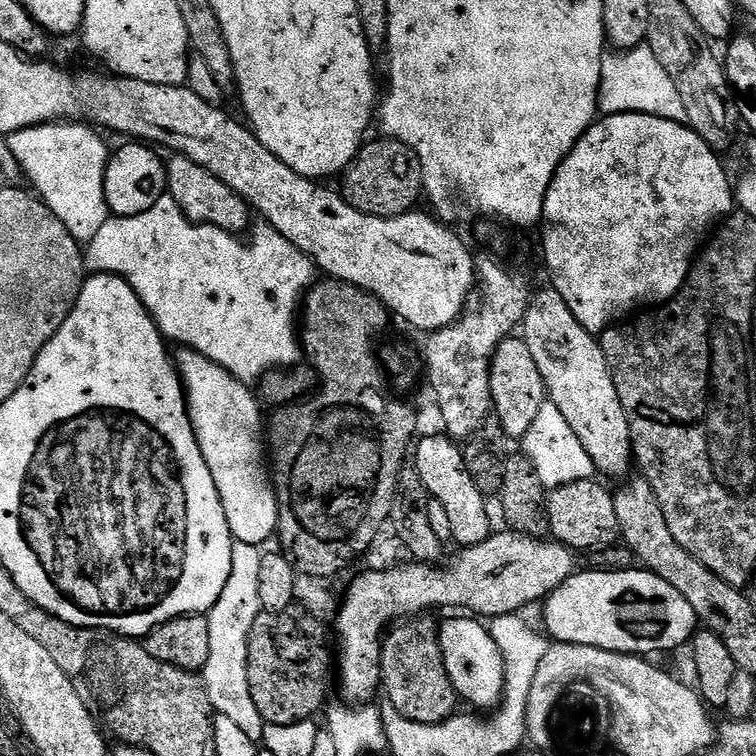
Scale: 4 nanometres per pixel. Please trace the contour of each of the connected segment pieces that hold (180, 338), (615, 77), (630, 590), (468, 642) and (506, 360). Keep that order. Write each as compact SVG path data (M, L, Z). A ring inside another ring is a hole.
M165 194L162 198L158 198L158 202L154 202L154 206L150 206L150 210L146 210L142 214L109 218L102 226L102 230L98 230L98 234L94 234L94 238L87 241L86 247L83 249L84 267L92 274L108 272L112 276L121 276L132 287L134 294L138 294L138 298L152 315L152 321L158 326L165 341L171 342L173 345L175 345L174 343L184 344L180 346L210 358L210 362L222 366L222 370L229 372L235 380L256 382L271 368L283 368L297 363L301 359L302 344L298 339L298 313L301 311L302 301L308 289L312 287L318 276L318 269L312 263L312 259L306 254L302 254L302 250L298 250L298 246L294 246L294 242L286 242L286 238L282 238L282 234L278 234L278 230L274 230L266 223L260 222L257 225L257 228L255 225L251 229L252 240L244 240L248 238L241 238L237 233L227 232L213 224L195 224L190 218L186 218L186 214L182 214L178 202L174 202L172 196Z
M647 46L612 50L605 55L600 75L598 108L605 116L641 112L679 124L685 123L687 118L685 103L674 86L673 78L666 74L665 68L654 58L653 50Z
M580 570L558 590L543 601L544 624L547 635L557 644L594 646L607 652L648 654L644 652L672 652L689 643L698 631L698 621L690 602L662 578L647 570L630 572L594 572Z
M468 618L472 620L448 620L445 624L439 625L440 649L444 651L444 665L452 679L452 685L456 688L457 697L461 701L469 700L476 708L488 708L492 710L499 705L504 697L504 659L494 642L491 631L484 628L479 619Z
M509 338L498 346L490 366L490 394L495 419L499 420L505 437L509 441L523 441L546 402L546 389L534 363L534 354L530 354L530 346L522 338Z

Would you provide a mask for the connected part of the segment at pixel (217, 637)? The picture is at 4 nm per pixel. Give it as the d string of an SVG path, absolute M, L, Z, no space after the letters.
M241 540L232 546L232 565L226 590L218 598L212 611L207 613L210 626L210 662L206 662L202 679L206 694L212 703L216 716L230 718L250 738L250 742L259 745L264 739L264 719L250 698L248 681L248 639L254 622L261 610L258 602L258 570L262 567L262 552L257 545Z

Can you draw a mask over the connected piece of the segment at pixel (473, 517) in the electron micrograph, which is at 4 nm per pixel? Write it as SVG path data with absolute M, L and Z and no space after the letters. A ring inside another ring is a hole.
M447 434L440 436L421 435L414 444L414 467L426 486L429 497L442 506L446 506L446 514L450 518L450 534L452 540L460 546L486 542L486 538L494 531L492 520L488 517L489 501L474 486L474 478L466 470L464 449Z

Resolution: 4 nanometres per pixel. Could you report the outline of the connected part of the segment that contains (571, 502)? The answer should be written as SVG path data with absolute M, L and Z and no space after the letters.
M599 479L579 480L553 488L548 492L548 530L551 539L573 550L609 548L620 540L618 510L614 510L614 495Z

